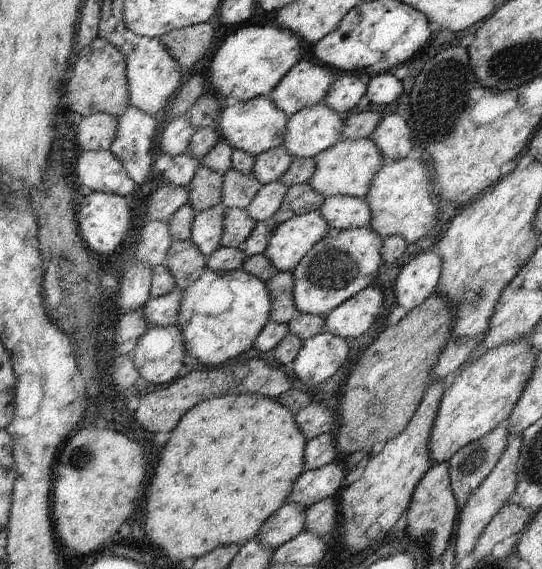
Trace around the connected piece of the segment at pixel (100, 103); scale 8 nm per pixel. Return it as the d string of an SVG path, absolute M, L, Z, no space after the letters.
M97 38L86 48L82 48L78 55L78 61L73 64L72 68L72 78L66 83L66 99L70 103L68 109L72 113L76 111L82 118L96 113L108 113L117 117L126 111L130 105L125 74L126 62L117 47L113 47L108 41Z

